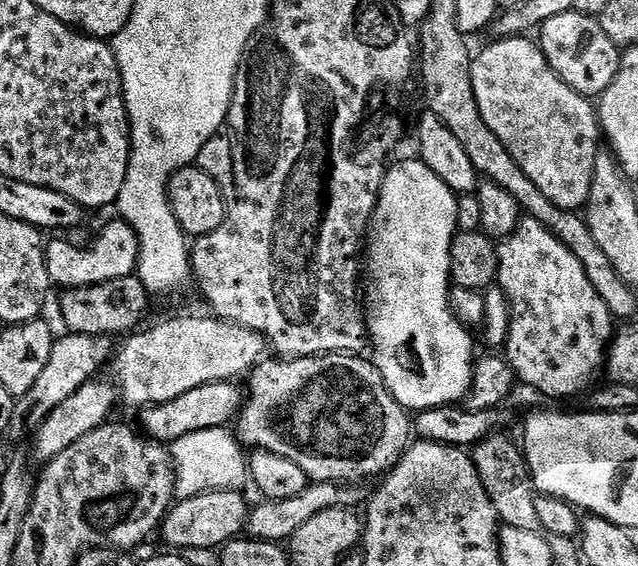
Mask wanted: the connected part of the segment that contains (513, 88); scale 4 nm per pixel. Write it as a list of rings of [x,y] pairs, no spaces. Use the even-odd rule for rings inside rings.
[[[497,38],[473,58],[474,97],[478,97],[486,125],[510,149],[510,157],[522,165],[522,173],[554,205],[580,211],[590,197],[594,161],[602,147],[598,111],[589,96],[578,94],[557,77],[539,46],[530,40]]]

